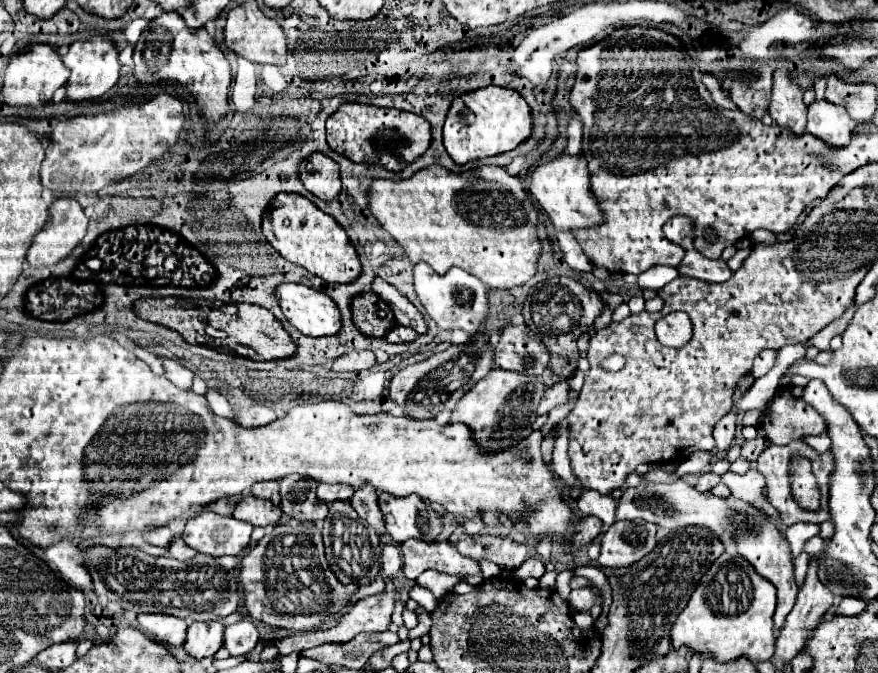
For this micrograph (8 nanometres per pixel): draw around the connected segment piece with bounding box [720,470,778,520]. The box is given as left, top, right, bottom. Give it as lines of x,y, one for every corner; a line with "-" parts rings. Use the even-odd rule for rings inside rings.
748,470
742,476
732,474
732,472
726,472
726,474
720,476
720,480
730,488
732,496
748,502
750,506
754,506
754,508
770,514
774,520
778,520
776,510
762,496
762,488
766,486
766,482
758,470

